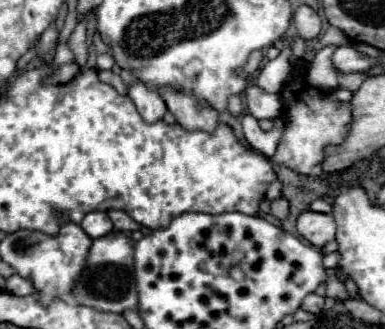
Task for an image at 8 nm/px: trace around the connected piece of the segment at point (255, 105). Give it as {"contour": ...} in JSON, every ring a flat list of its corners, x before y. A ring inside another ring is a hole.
{"contour":[[249,84,245,90,245,98,247,98,247,108,249,114,253,114,257,120,263,118,277,118,283,112,283,100,279,94,269,94,263,92,259,86]]}

